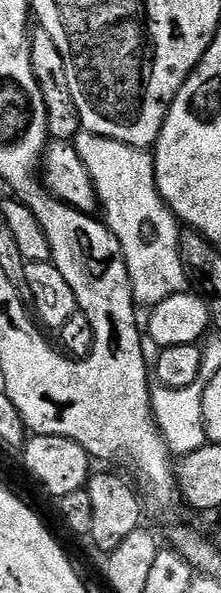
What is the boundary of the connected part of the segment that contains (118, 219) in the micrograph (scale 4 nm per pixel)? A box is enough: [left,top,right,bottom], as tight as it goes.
[72,131,188,307]

